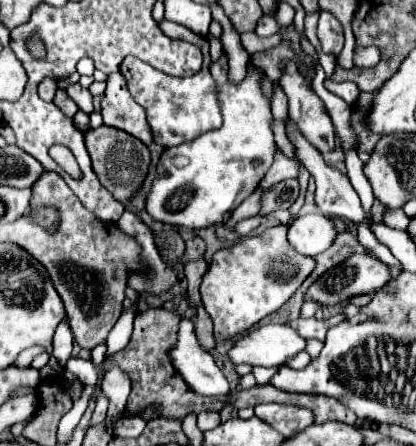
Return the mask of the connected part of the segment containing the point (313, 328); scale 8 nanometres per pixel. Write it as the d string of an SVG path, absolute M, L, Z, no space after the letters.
M341 313L336 314L334 317L325 320L315 320L315 318L297 318L297 320L289 320L285 322L287 326L291 326L293 330L299 332L299 336L303 338L317 338L317 340L325 340L325 334L330 327L337 325L345 320L344 315Z

